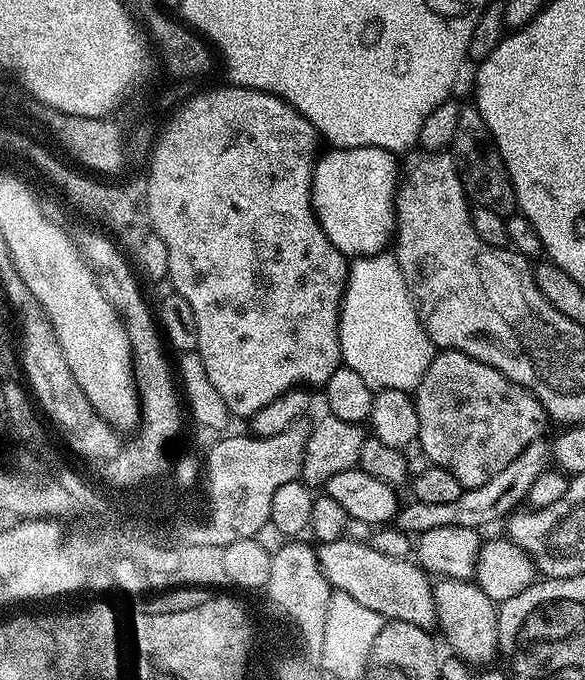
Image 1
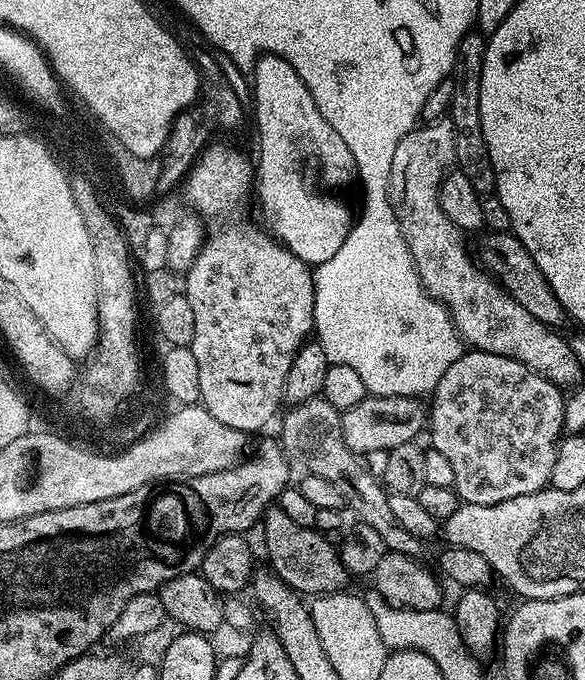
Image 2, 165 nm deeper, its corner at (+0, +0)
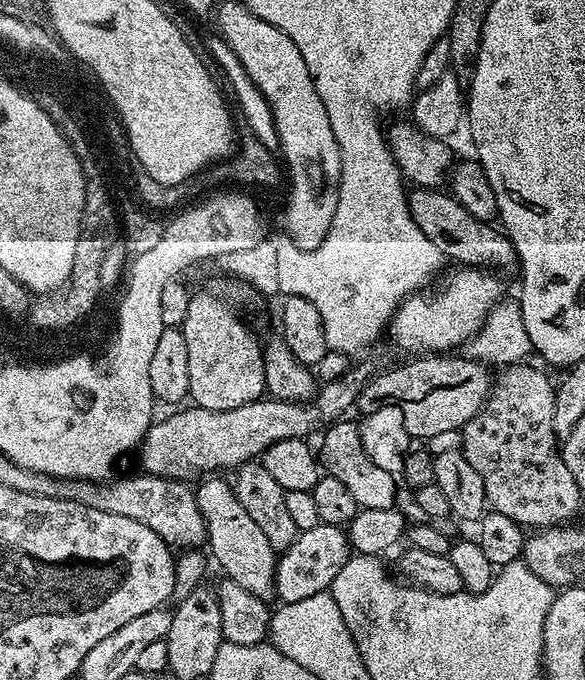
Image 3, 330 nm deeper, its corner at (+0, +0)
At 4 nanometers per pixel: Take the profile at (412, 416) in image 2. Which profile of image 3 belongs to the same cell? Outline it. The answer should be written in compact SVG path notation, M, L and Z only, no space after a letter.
M424 354L409 360L412 360L409 364L400 364L381 376L373 375L358 394L355 411L367 414L374 406L392 404L402 410L409 437L428 440L455 428L456 431L463 429L464 424L470 422L470 418L474 418L488 400L489 365L479 364L464 354Z

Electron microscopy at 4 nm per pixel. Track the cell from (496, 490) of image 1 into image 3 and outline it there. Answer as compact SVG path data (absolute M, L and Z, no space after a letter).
M319 524L314 530L306 530L297 535L296 540L286 551L279 553L276 562L275 599L281 605L301 602L310 595L327 592L331 589L338 570L346 566L350 558L348 533L338 524Z

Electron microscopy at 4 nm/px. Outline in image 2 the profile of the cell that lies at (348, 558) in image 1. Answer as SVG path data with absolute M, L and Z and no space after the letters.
M273 506L264 513L262 521L262 529L264 528L264 548L268 551L268 560L271 571L275 572L278 578L292 587L295 592L307 594L309 597L315 598L323 593L334 593L341 591L345 587L344 583L350 580L350 573L340 560L340 553L337 545L331 544L329 537L325 533L316 528L307 528L306 526L298 526L298 522L290 522L287 514L282 514L279 506Z

